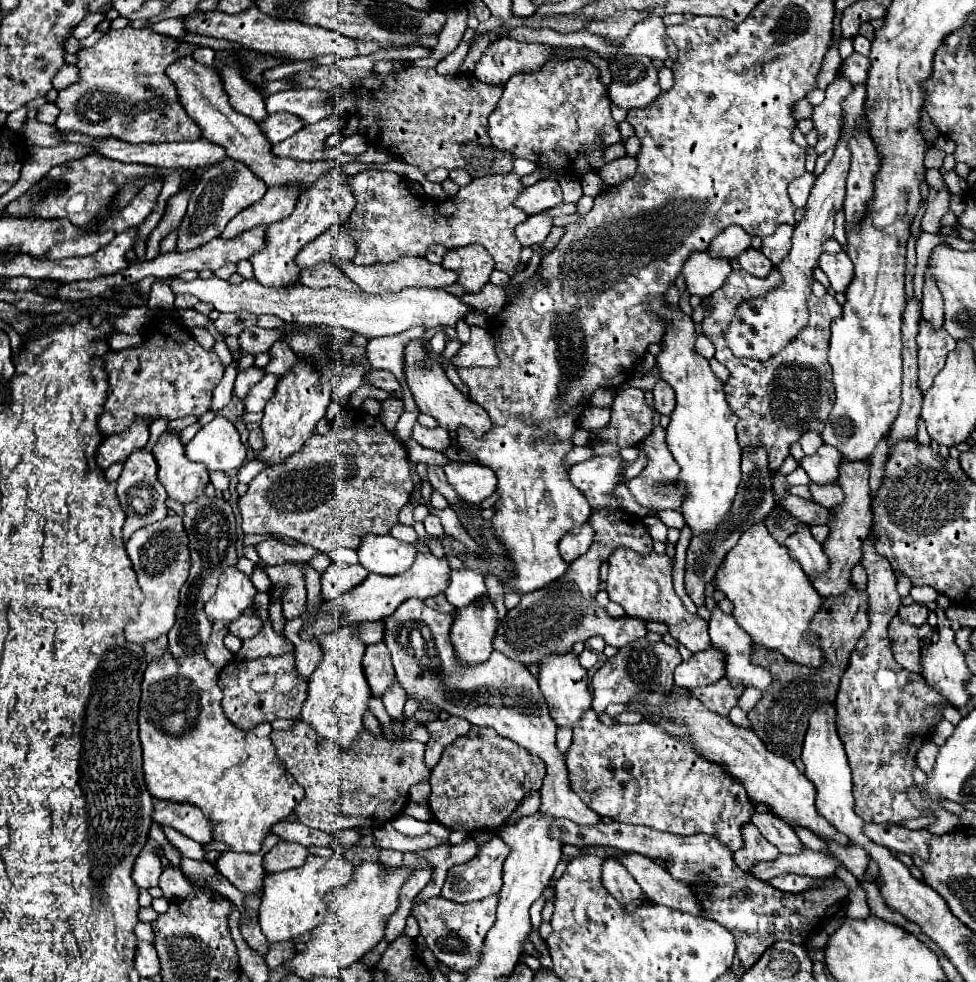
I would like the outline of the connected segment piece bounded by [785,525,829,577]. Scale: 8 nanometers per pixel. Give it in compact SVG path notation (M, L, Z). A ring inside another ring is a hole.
M801 525L787 541L785 547L789 549L789 555L799 561L807 577L813 577L817 573L827 571L827 555L823 553L821 543L817 543L809 531L809 525Z

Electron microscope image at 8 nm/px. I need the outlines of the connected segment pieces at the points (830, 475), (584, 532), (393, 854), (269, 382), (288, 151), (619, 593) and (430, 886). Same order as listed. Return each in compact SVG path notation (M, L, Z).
M821 445L815 455L805 455L799 465L805 469L809 479L817 485L827 485L833 483L839 477L839 465L841 465L841 455L835 447L831 445Z
M585 523L585 525L581 525L581 527L571 529L571 533L567 533L567 535L561 539L561 543L559 543L559 551L561 551L563 559L565 559L567 563L571 563L571 561L575 561L577 557L585 555L587 549L589 549L591 543L593 543L593 533L595 533L595 531L591 529L591 523Z
M381 849L379 861L381 861L383 865L397 867L397 865L401 865L401 861L403 861L403 853L401 853L401 851L393 851L393 849Z
M267 373L257 385L253 385L247 399L245 399L245 411L263 411L267 401L275 395L277 381L279 381L277 375Z
M337 115L325 117L313 125L305 125L295 135L287 137L279 145L273 145L273 153L279 157L291 157L297 161L335 160L339 164L355 162L356 156L347 155L339 148L326 150L323 139L337 133L343 127L343 119Z
M615 549L609 557L609 577L607 593L609 599L625 609L627 615L639 617L643 621L659 621L669 627L671 637L685 645L691 653L705 651L709 647L707 621L697 613L689 613L673 589L673 559L669 555L659 555L651 551L647 557L639 557L633 549Z
M467 837L465 841L461 841L459 845L439 845L435 849L427 849L427 851L419 851L423 857L427 857L429 865L433 867L433 879L431 883L427 883L427 887L415 897L415 903L419 901L427 901L431 897L439 897L441 895L441 887L445 883L445 875L453 865L471 861L471 857L475 857L475 853L479 851L479 845L475 839Z

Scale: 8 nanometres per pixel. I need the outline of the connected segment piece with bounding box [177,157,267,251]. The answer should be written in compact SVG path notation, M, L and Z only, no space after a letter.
M229 157L221 163L215 163L207 169L203 169L199 183L195 183L193 195L189 199L189 209L179 225L179 239L177 239L177 251L191 251L195 247L201 247L203 243L219 237L219 233L225 229L225 225L243 209L263 199L267 191L267 185L247 169L241 161L231 161Z

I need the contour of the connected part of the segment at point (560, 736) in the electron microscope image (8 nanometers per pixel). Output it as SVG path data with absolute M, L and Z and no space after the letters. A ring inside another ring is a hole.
M559 727L559 729L557 729L557 747L561 749L563 755L565 755L565 751L569 749L569 745L571 745L571 729Z

